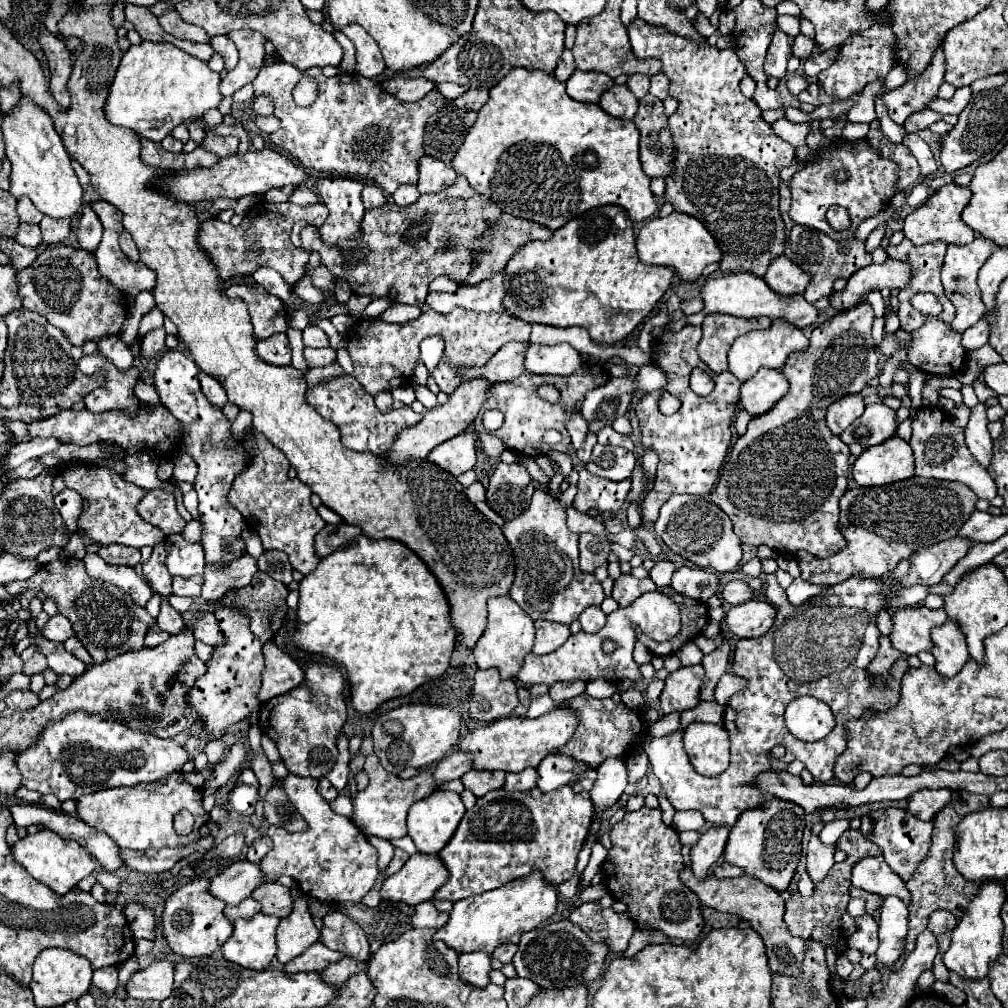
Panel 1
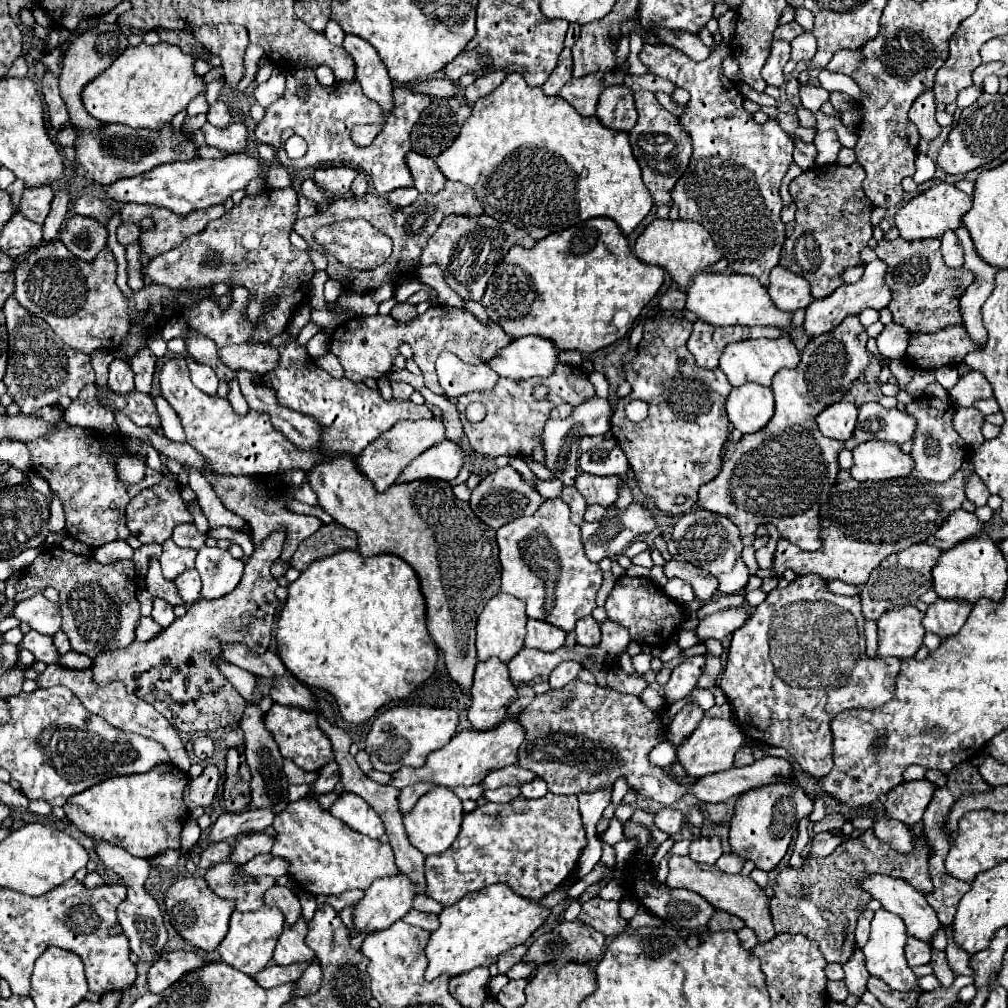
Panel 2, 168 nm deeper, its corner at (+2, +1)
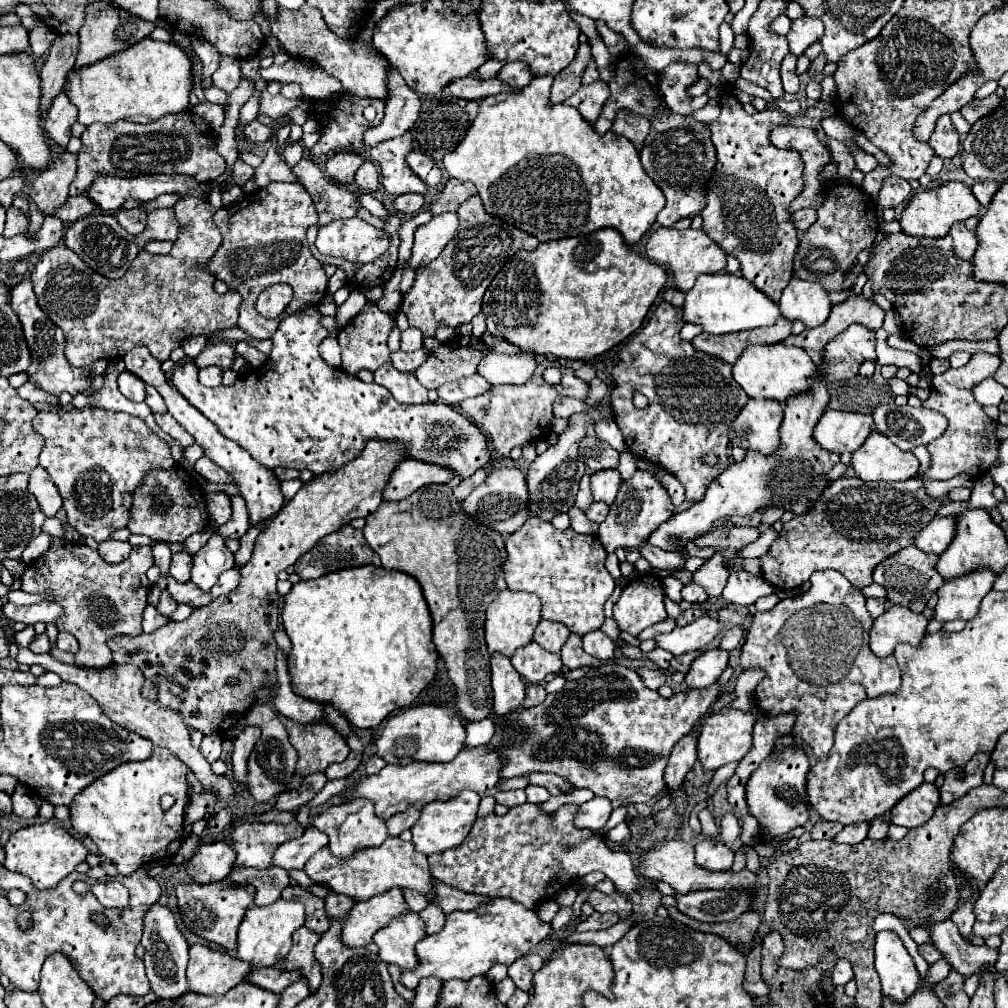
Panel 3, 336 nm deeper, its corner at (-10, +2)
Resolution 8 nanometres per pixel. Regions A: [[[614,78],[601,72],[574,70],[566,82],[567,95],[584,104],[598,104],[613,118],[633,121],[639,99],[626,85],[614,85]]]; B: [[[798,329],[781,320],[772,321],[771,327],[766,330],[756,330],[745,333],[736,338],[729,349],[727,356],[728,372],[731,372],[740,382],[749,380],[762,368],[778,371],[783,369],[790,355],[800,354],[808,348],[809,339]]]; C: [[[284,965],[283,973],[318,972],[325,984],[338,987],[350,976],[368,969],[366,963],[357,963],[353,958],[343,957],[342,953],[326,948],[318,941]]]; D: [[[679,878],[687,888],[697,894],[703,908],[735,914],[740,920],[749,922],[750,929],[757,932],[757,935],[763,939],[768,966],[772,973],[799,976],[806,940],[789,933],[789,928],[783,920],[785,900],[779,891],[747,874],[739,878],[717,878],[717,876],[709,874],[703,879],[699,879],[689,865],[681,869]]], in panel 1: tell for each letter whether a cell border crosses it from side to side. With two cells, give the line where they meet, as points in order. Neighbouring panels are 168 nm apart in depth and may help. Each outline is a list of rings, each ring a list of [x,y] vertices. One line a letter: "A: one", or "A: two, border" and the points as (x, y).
A: two, border (613, 84), (599, 98), (598, 103)
B: one
C: two, border (344, 957), (337, 961), (332, 961), (319, 973)
D: one

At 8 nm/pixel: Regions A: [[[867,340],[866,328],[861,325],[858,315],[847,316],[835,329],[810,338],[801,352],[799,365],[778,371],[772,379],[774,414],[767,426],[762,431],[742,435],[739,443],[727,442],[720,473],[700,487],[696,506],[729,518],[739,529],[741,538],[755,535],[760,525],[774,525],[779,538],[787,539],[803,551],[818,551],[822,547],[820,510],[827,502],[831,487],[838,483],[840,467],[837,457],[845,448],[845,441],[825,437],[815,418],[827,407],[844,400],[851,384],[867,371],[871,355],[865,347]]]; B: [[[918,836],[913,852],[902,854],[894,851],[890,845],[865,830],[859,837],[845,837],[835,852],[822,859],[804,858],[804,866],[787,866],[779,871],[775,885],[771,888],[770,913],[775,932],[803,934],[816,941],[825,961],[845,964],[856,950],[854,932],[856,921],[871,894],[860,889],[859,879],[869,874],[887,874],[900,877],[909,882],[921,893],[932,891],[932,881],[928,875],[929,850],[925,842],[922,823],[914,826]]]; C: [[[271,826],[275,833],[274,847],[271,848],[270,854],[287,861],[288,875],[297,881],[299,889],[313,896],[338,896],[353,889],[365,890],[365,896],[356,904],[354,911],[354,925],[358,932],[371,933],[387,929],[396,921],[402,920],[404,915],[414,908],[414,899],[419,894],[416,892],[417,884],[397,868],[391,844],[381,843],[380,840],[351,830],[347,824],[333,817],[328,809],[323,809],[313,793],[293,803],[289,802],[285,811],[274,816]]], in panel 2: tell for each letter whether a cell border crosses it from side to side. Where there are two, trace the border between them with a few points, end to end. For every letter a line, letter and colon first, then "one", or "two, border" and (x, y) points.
A: one
B: one
C: two, border (399, 870), (395, 874), (378, 877), (366, 890)

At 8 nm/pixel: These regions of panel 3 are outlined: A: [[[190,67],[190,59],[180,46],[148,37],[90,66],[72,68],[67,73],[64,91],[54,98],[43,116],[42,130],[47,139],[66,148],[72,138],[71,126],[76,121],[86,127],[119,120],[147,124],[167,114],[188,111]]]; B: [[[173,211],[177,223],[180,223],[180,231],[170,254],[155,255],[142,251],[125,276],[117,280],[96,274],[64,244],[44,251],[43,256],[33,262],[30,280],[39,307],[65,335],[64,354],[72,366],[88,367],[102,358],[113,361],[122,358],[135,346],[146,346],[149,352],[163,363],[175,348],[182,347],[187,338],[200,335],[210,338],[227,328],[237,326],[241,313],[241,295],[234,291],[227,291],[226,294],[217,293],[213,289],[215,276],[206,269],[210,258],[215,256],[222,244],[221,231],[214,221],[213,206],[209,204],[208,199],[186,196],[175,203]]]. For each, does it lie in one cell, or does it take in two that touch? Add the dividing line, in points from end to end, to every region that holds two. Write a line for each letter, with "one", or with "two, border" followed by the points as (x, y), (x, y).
A: two, border (64, 90), (77, 111), (77, 120)
B: one

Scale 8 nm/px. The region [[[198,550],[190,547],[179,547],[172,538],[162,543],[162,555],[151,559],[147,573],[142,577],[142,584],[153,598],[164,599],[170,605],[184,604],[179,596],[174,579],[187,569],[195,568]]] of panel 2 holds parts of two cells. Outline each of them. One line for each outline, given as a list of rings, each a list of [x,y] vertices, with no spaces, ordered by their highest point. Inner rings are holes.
[[[172,538],[162,543],[162,555],[159,556],[163,576],[174,581],[187,569],[195,568],[198,550],[190,547],[179,547]]]
[[[159,558],[149,561],[148,571],[142,577],[142,584],[153,595],[153,598],[164,599],[164,601],[168,601],[173,606],[184,604],[184,599],[179,596],[174,581],[168,581],[163,576]]]

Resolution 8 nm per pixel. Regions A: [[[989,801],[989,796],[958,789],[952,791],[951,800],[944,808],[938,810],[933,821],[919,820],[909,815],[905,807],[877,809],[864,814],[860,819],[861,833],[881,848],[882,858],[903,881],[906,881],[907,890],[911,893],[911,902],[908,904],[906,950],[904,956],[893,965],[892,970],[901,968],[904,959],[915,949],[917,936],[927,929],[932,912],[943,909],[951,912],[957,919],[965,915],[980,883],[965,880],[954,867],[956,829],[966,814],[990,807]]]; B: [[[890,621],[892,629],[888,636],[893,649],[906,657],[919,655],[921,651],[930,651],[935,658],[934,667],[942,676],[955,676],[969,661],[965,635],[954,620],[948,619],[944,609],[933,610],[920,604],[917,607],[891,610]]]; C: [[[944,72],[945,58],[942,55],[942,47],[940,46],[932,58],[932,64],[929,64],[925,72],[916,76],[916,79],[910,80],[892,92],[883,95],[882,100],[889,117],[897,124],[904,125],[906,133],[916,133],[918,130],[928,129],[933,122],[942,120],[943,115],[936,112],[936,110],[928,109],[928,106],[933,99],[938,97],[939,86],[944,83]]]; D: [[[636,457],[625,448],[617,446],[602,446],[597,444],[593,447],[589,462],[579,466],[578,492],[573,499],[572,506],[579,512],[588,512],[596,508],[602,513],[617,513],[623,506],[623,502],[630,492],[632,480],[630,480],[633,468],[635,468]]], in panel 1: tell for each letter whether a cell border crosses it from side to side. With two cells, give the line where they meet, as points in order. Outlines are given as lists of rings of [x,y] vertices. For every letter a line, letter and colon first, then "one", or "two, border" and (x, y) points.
A: two, border (933, 821), (928, 851), (913, 869), (907, 881)
B: two, border (947, 618), (943, 623), (935, 626), (930, 631), (930, 639), (932, 641), (930, 650)
C: two, border (927, 109), (915, 111), (904, 124)
D: two, border (583, 465), (590, 473), (597, 476), (615, 481), (629, 479)

